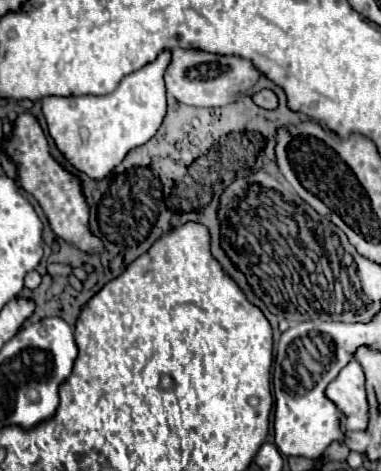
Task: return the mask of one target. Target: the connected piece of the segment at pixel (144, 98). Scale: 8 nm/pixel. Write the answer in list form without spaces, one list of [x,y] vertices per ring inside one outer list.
[[[162,51],[156,61],[126,75],[114,93],[104,97],[44,97],[42,113],[48,133],[70,165],[90,179],[104,179],[128,151],[150,141],[166,115],[164,71],[170,63],[170,53]]]

